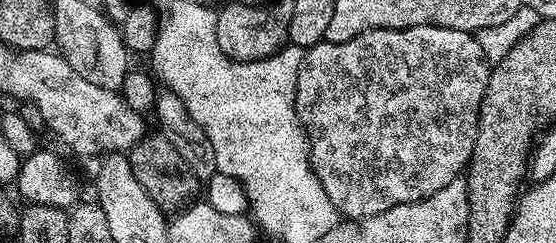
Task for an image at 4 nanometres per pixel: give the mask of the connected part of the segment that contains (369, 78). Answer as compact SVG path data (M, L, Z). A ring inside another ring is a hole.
M414 26L404 30L370 30L353 40L344 42L319 42L304 53L295 85L295 115L307 133L307 145L311 152L311 167L325 188L325 196L335 205L340 215L351 220L368 218L385 212L397 204L409 204L427 198L433 192L445 188L466 171L479 131L479 105L485 96L492 67L483 54L480 39L474 33L440 26Z

